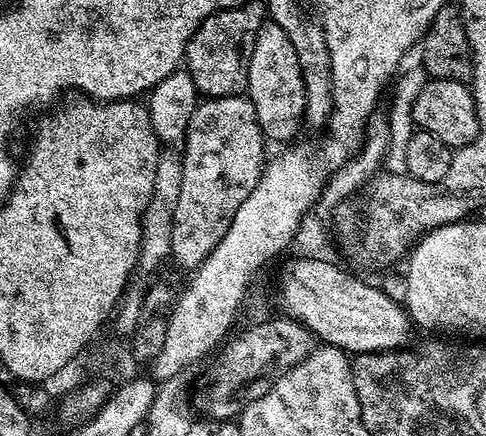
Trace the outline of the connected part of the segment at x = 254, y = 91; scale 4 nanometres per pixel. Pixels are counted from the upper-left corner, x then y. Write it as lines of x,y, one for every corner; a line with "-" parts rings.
272,22
262,23
255,38
255,50
249,59
249,86
247,89
249,101
255,106
255,114
262,132
270,141
292,141
300,128
303,128
305,118
305,87
299,70
299,58
295,58
295,46
291,46
291,38
279,30
279,26

